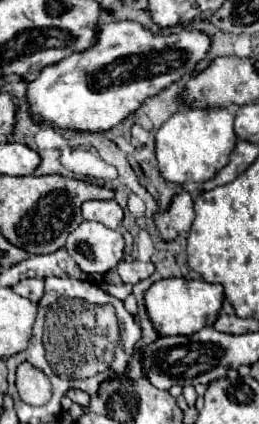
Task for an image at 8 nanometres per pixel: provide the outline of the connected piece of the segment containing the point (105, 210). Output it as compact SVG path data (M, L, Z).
M114 199L112 201L86 201L82 205L82 217L86 221L102 223L108 229L116 229L122 223L124 211Z

